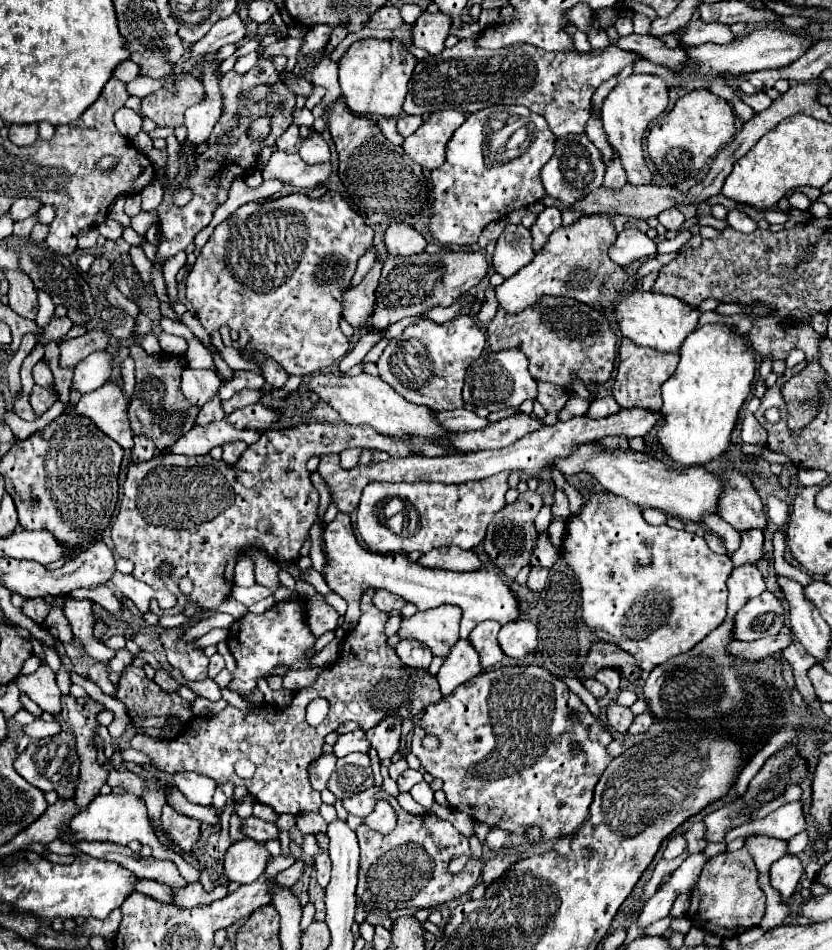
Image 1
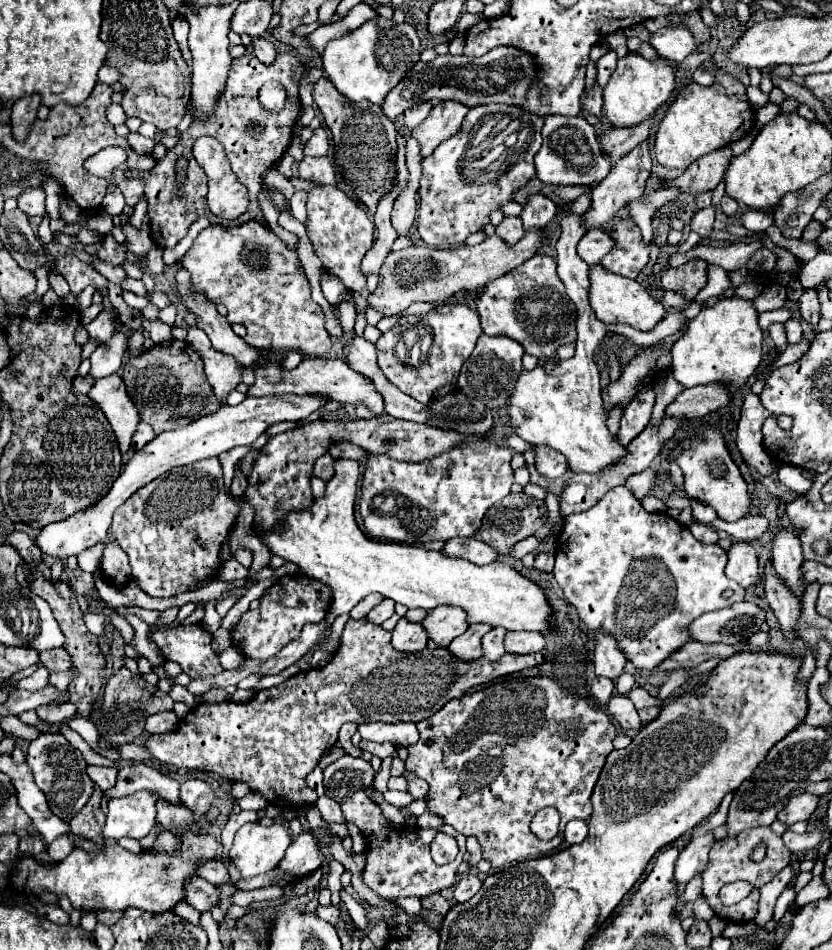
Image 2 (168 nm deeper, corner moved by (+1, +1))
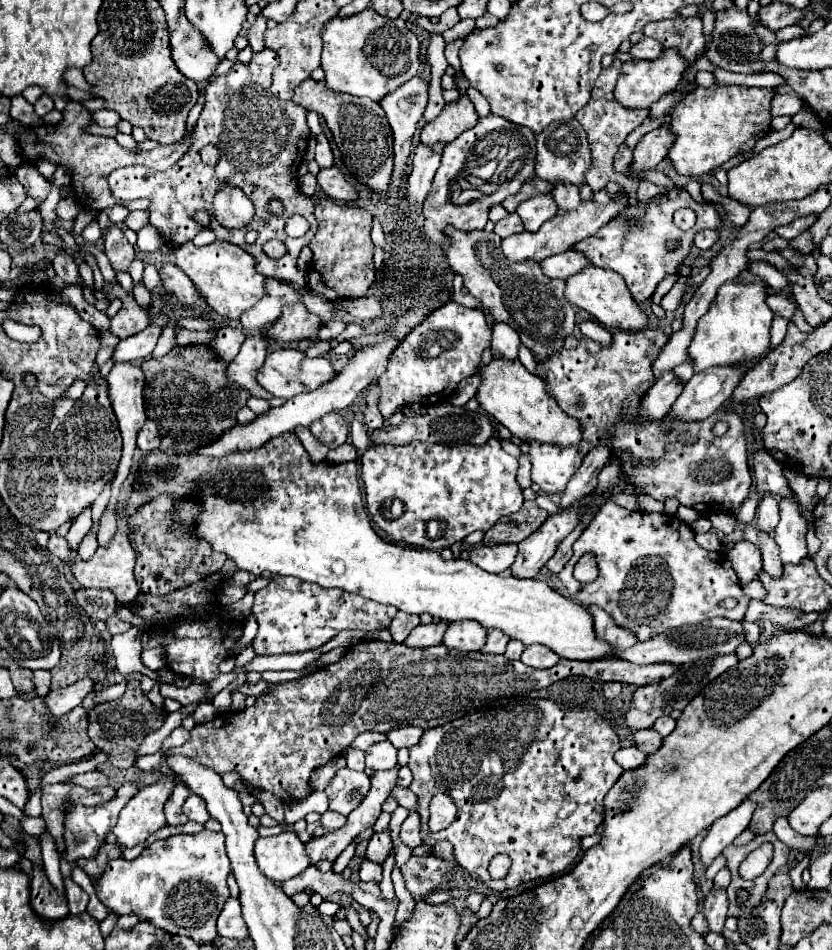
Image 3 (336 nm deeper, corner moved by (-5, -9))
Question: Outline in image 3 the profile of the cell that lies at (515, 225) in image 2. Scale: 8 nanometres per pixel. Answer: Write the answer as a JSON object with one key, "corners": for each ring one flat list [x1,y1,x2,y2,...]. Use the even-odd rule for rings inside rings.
{"corners":[[514,212,514,214,508,214,506,218,502,218,500,222,496,222,494,226,494,232,500,236,500,238,506,238,506,236,512,236,512,234,518,234,522,232,524,226,520,222,520,216]]}

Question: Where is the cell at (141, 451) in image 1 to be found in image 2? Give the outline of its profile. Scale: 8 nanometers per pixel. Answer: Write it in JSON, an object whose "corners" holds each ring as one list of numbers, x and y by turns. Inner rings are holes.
{"corners":[[140,422,140,424,138,424,138,430,136,430,134,436,132,436,132,450,136,452,138,448,142,448,142,444,148,444,154,436,156,436,154,430,152,430,148,424]]}

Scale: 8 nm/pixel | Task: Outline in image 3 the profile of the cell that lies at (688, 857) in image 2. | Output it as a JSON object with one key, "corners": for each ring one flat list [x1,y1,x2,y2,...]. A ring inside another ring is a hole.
{"corners":[[746,798,740,806,730,810,730,814,724,814,710,826,710,832,700,846,700,856,706,868,726,846,734,842,736,836,742,834,742,830,748,828,754,810,756,810,756,804,752,804,752,800]]}

